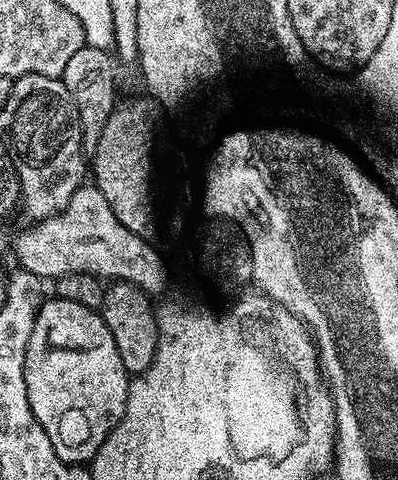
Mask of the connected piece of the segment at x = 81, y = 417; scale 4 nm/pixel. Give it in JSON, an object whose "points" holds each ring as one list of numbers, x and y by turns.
{"points":[[56,296,50,297,50,302,42,301,37,307,35,324,31,328,31,340,27,340,27,352,25,353,25,383,27,384,27,400,31,404,33,418,43,428,45,435,49,437,50,444,54,450,60,452,59,457,66,464,89,464,92,463,93,455,97,449,105,443,107,436,112,432,113,427,117,425,118,420,123,416,127,396,129,395,130,375,123,368,119,352,115,348,115,342,111,340,111,332,107,332,105,321,100,313,94,312,80,303,73,300,61,299]]}

